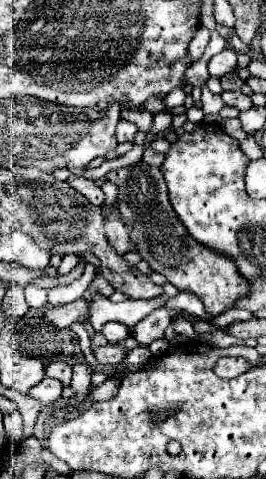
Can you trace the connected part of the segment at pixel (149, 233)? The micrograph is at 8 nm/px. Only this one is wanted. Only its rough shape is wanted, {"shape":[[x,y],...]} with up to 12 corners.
{"shape":[[125,167],[119,213],[137,251],[211,317],[249,295],[231,259],[173,213],[159,167]]}

